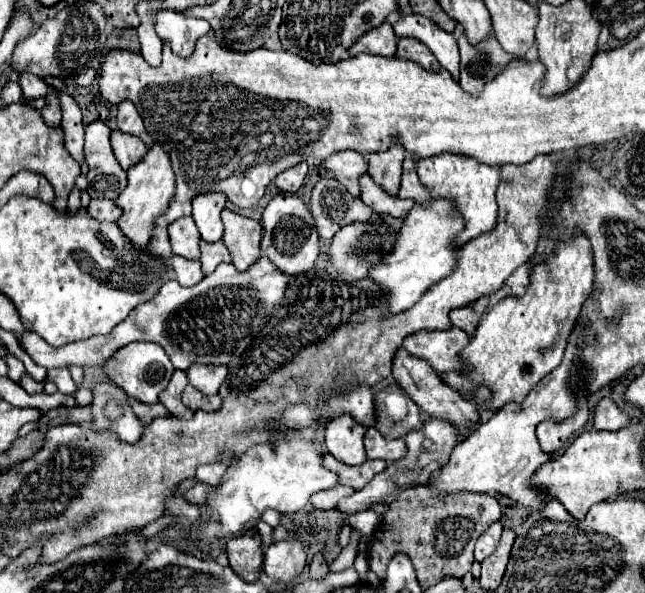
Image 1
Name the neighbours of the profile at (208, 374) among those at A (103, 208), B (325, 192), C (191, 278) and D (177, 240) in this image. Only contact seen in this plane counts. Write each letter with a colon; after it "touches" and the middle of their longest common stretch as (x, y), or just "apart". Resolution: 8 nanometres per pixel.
A: apart
B: apart
C: apart
D: apart

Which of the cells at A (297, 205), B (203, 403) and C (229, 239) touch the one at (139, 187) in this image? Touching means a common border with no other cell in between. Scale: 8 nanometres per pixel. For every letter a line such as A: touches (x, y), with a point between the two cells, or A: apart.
A: apart
B: apart
C: apart

